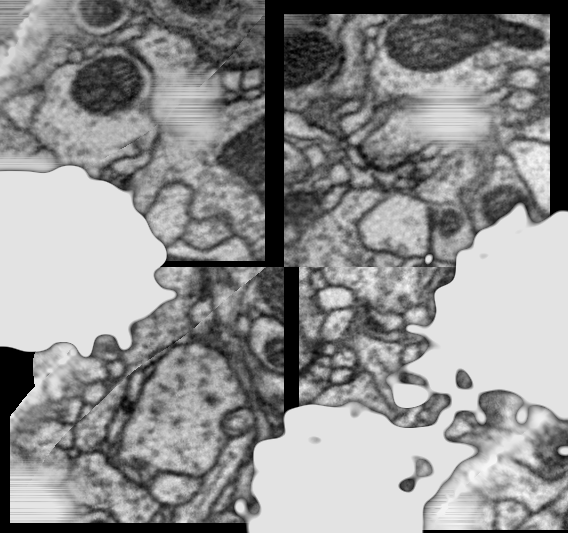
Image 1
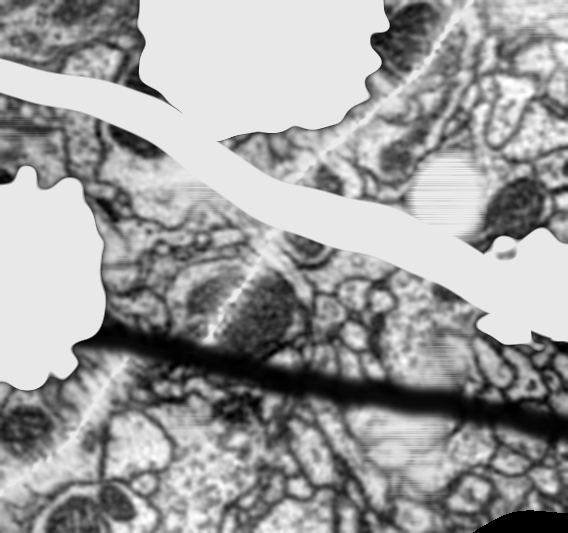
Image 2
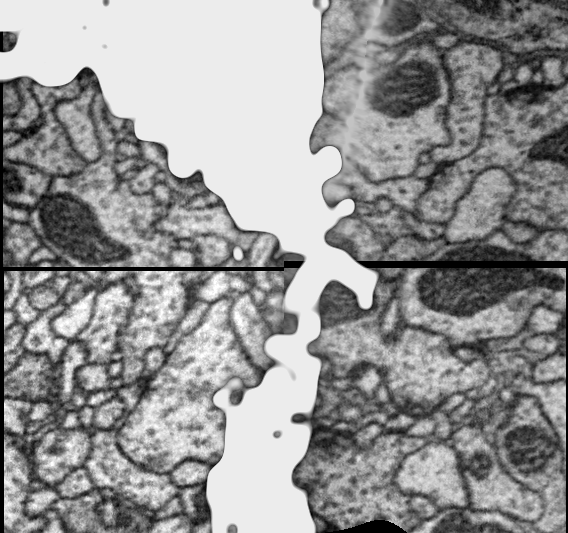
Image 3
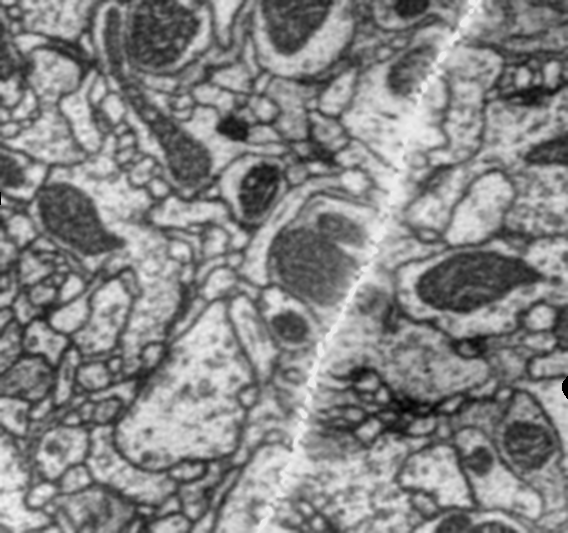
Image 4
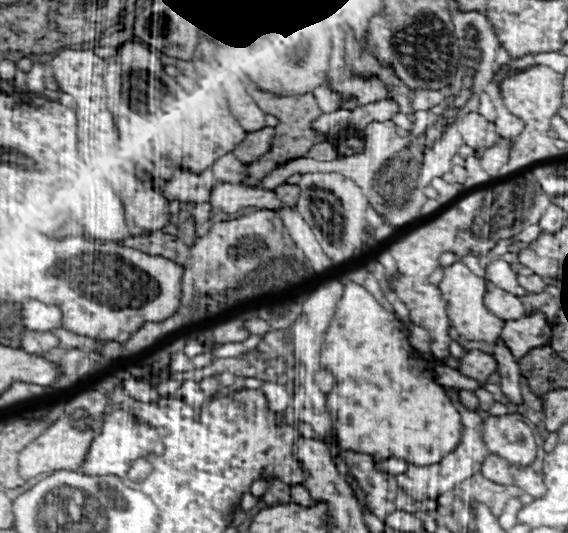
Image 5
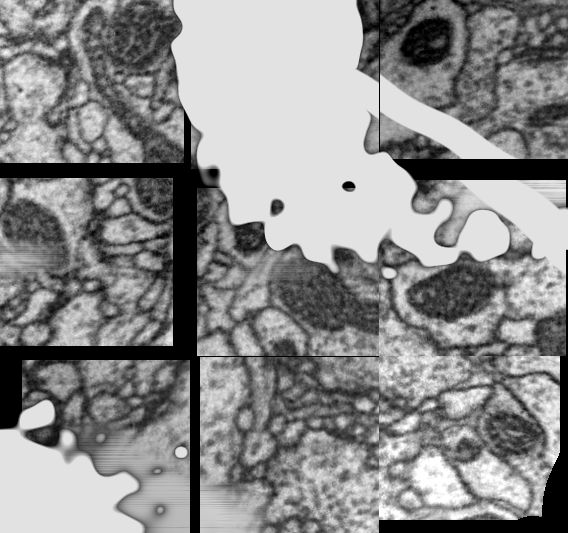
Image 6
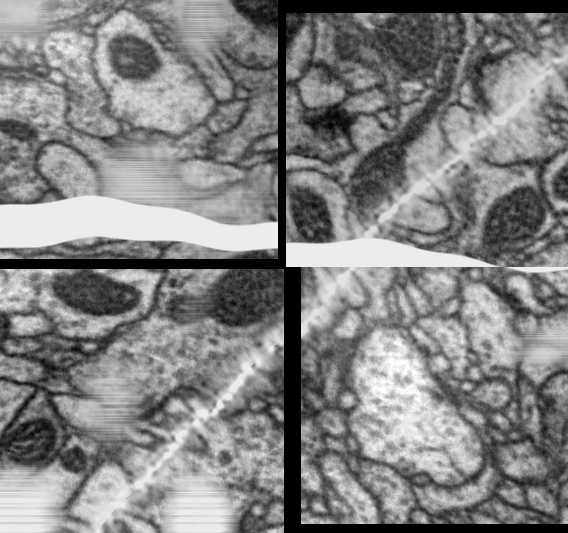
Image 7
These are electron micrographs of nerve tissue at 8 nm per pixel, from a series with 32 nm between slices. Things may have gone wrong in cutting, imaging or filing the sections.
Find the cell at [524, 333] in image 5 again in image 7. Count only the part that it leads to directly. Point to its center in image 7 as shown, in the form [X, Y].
[540, 364]

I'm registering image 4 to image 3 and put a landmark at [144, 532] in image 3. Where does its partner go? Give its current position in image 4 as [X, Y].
[142, 529]

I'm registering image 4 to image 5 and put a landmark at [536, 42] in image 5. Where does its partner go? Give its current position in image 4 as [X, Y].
[49, 23]

